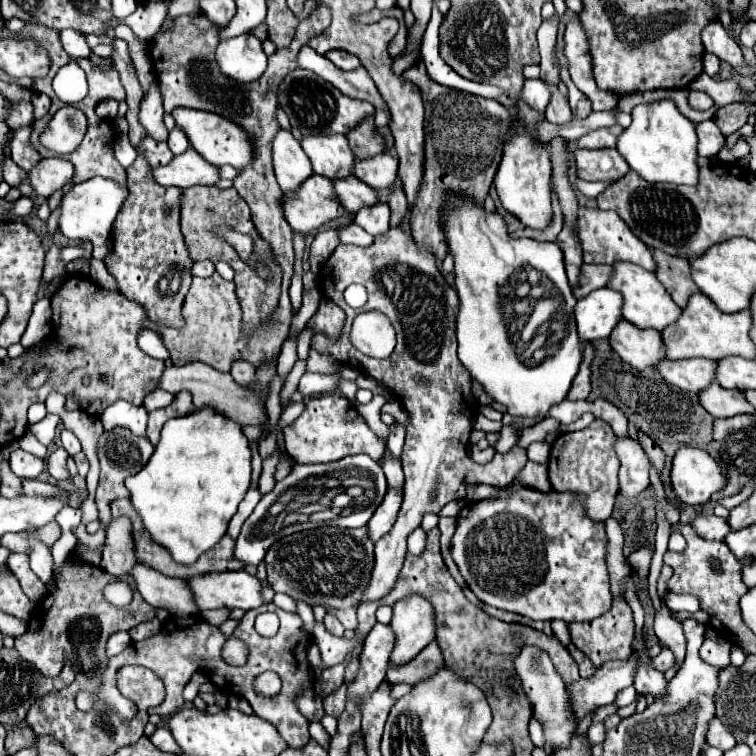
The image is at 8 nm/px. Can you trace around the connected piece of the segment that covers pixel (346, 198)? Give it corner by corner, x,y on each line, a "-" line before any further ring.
352,175
344,177
344,179
336,179
336,181
332,181
332,185
334,185
336,199
350,213
356,213
362,207
370,207
370,205
378,203
376,191

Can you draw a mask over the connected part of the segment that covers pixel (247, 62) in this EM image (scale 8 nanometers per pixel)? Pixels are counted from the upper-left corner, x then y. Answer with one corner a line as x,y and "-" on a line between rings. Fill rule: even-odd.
250,31
244,35
238,35
238,37
220,41
220,45
216,49
216,61
220,65
220,71
228,77
234,77
236,81
254,81
266,69
266,53
262,51
262,41
256,35
252,35

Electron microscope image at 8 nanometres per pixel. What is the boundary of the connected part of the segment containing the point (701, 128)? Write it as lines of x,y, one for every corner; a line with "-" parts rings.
714,119
698,123
696,125
696,133
698,133
698,155
702,155
702,157
718,155
718,151
722,149
726,139
720,133
718,125
714,123

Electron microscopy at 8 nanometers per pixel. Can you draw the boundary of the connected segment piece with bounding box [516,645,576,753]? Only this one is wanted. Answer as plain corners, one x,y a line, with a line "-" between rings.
522,647
520,655
516,657
516,673
522,679
524,691
528,693
528,699
532,701
534,715
536,717
548,717
548,725
544,725
546,733
546,753
552,751
552,745
568,745
568,737
572,737
572,729
576,729
576,721
568,717
568,697
564,697
564,681
552,667
550,657
536,649
536,647

